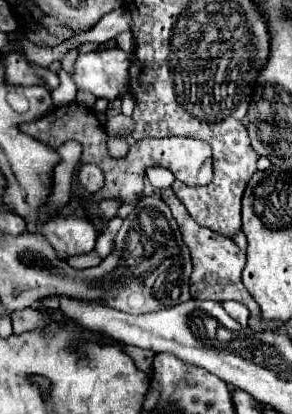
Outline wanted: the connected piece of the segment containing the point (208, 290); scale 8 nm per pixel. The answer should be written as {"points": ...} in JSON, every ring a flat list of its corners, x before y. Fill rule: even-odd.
{"points":[[164,189,162,191,162,199,164,203,170,207,172,217,176,219,184,243,190,247,190,255,192,255,192,263,194,263,194,271,192,271,192,279,190,279,190,295,192,299,210,299,210,301,238,301,242,305,246,305,250,309,250,329,254,331,264,331,266,323,260,323,260,307,254,301,254,297,248,293,248,289,242,283,242,269,246,265,246,253,240,251,236,247,236,243,224,235,216,235,214,231,210,231,208,227,200,227,186,211,186,207,180,203,180,199,174,195,172,189]]}

